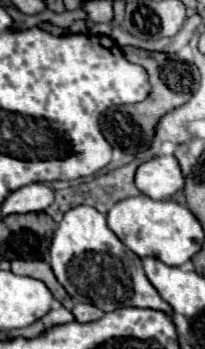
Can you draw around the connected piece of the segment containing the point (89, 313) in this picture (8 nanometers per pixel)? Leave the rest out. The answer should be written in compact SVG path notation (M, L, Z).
M77 303L77 305L73 307L73 311L71 311L71 313L75 315L75 319L77 319L79 323L97 321L97 319L101 319L101 317L103 317L103 311L101 311L101 309L97 309L97 307L93 307L93 305L89 305L89 303Z

